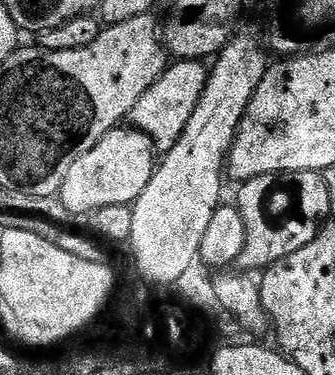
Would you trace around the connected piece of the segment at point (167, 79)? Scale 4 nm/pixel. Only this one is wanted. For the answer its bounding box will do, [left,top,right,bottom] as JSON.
[129,60,208,153]

